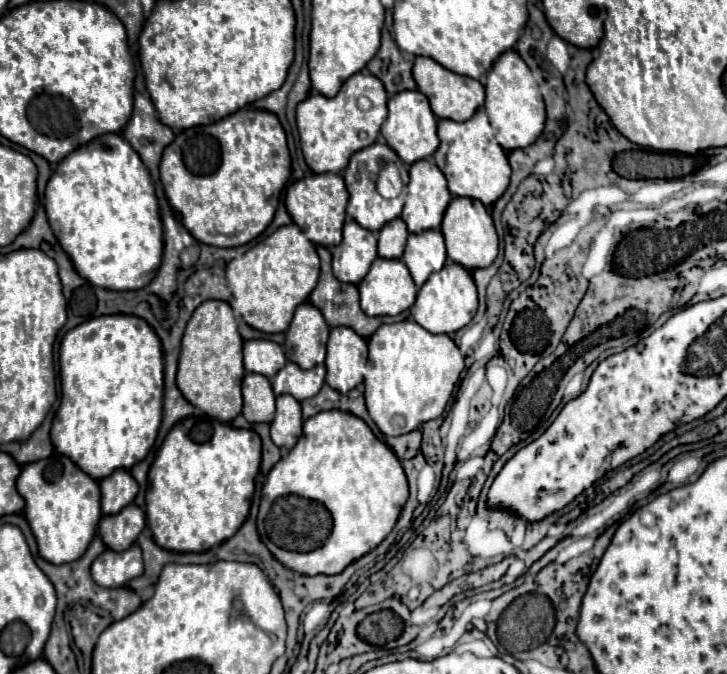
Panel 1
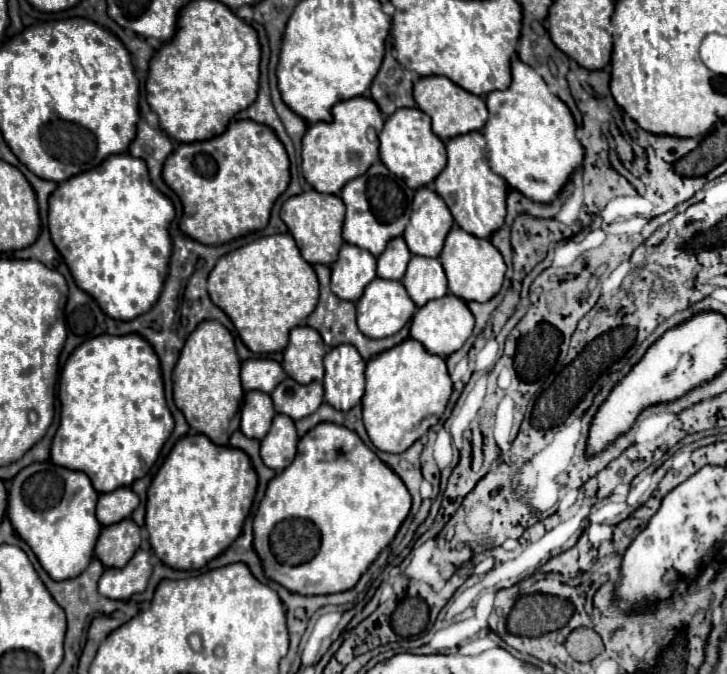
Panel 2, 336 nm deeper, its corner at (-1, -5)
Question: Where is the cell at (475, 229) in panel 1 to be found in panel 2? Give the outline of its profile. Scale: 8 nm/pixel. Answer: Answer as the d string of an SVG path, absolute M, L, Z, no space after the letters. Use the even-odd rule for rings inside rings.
M453 225L445 239L445 247L441 251L441 265L449 279L449 291L463 301L489 301L503 285L505 279L505 261L499 249L489 241L467 233L465 229Z

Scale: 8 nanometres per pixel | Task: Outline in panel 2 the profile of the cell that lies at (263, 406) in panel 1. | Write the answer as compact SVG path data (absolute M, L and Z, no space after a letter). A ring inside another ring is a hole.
M247 391L241 411L241 431L245 437L263 439L275 417L273 401L263 391Z

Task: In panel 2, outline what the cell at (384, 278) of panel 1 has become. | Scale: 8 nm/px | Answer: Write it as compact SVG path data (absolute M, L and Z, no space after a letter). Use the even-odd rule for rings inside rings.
M377 277L367 285L363 297L357 301L357 325L371 339L389 337L389 335L395 335L413 317L415 309L417 307L411 301L411 297L409 297L409 293L401 281Z

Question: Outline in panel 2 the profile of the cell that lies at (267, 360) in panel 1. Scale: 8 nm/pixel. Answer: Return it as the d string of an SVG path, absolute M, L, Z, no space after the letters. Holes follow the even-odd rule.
M247 359L241 365L241 383L245 391L263 391L271 393L279 381L283 381L287 375L283 367L273 359Z

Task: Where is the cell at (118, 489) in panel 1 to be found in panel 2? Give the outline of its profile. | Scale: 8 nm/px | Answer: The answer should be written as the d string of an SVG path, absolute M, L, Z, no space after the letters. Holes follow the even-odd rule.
M131 487L115 489L111 493L101 493L97 501L97 517L101 525L113 525L121 519L131 517L131 513L137 509L139 497Z

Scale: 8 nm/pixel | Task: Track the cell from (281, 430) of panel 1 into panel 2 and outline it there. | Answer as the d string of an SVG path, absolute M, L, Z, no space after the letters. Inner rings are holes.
M277 415L273 419L269 433L261 441L263 463L275 471L283 471L287 465L291 465L297 453L297 443L299 435L295 431L295 423L291 421L291 417Z

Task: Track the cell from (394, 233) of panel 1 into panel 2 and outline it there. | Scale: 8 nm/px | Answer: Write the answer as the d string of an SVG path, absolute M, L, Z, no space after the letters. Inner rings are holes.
M395 237L387 243L387 249L377 257L377 275L387 279L401 279L407 263L411 259L411 251L403 237Z

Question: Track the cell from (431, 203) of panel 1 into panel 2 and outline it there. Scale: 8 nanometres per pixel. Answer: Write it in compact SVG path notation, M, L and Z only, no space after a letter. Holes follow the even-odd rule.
M421 187L413 197L411 219L403 233L409 251L413 255L439 257L451 227L453 217L445 201L431 187Z

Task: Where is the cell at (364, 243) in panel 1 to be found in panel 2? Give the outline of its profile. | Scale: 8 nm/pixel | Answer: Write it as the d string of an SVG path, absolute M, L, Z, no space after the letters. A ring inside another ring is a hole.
M345 243L339 259L331 265L331 291L339 299L355 303L375 277L375 257L365 249Z

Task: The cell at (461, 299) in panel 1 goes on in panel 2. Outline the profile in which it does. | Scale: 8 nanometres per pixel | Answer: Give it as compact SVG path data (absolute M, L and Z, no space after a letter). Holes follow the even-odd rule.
M447 293L445 297L433 299L417 309L415 317L411 319L411 337L417 339L419 343L423 343L423 347L429 353L435 353L445 359L453 351L463 347L463 343L473 333L473 325L475 325L475 319L473 319L473 313L469 311L467 303L459 297L455 297L453 293Z

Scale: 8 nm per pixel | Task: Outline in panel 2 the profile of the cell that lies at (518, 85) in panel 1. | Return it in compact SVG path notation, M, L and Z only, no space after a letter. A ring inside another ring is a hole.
M515 57L511 61L511 73L513 73L513 81L509 89L491 91L487 95L489 119L479 130L487 139L487 159L491 161L495 173L499 173L509 183L509 187L527 193L527 197L531 197L533 201L541 201L541 203L553 201L583 159L583 147L575 137L577 127L567 105L563 105L563 101L559 101L559 97L555 97L547 89L545 81L529 65L525 65Z

